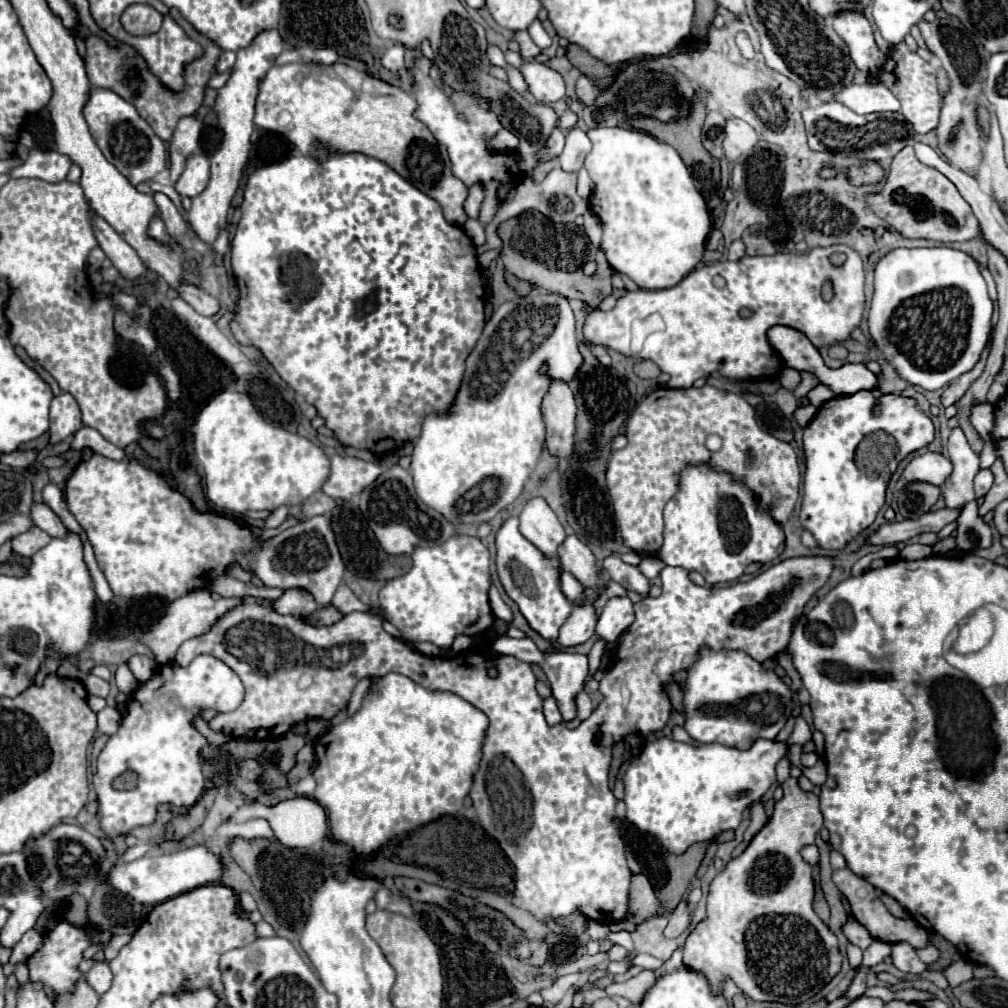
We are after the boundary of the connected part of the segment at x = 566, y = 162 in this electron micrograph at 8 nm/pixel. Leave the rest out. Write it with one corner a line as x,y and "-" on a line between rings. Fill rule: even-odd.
573,128
565,140
565,148
559,156
559,164
565,172
577,172
584,166
587,154
592,144
585,131

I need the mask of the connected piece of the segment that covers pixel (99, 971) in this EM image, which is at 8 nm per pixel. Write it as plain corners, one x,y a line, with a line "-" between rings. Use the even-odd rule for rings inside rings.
95,962
95,964
91,966
91,970
87,972
85,978
87,978
89,986
91,986
97,994
103,994
103,992
107,992
109,986
111,986
111,968
109,968
107,962

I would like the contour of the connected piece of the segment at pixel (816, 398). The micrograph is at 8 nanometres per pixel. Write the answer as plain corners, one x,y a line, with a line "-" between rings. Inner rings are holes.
817,384
809,394
807,394
807,398
809,398
809,402
815,406
815,408
819,408
821,404
825,404
827,400
831,400
831,398
835,398
835,394
827,388
827,386
823,386
823,384

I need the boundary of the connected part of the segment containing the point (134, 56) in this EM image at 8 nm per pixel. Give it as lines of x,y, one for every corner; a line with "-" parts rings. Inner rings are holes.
179,20
179,24
183,26
187,38
195,40
201,44
203,48
203,56
195,58
193,62
189,62
185,66
183,78
185,78
185,86
183,90
175,92
169,90
167,86
161,84
161,80
157,76
151,74
147,62
143,60
143,56
129,44
119,42
117,46
111,46
105,38
95,36
91,32
85,34
85,70
87,70
87,78
91,82
91,86
99,86
99,88
107,88
115,94
119,94
123,100
131,102
135,106
135,110
139,112
139,116
155,130
155,134
161,140
169,140
173,130
175,130
175,122
189,112
197,112
197,108
203,104
203,90
207,88
207,80
213,76
211,74
211,66
215,66
215,58
219,58
221,50
219,46
215,46
215,42
211,42
209,38
203,38
203,34
199,34
187,20

